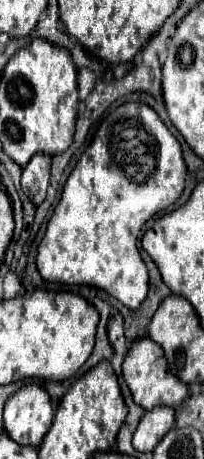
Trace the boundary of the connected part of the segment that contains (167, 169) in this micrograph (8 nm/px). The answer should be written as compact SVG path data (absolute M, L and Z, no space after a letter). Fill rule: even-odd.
M127 102L113 110L95 132L91 146L81 154L73 168L59 204L47 224L47 232L37 248L39 274L49 282L89 284L105 290L121 304L137 310L147 298L149 274L137 250L137 238L143 224L157 212L171 206L185 188L185 162L181 144L147 104Z

